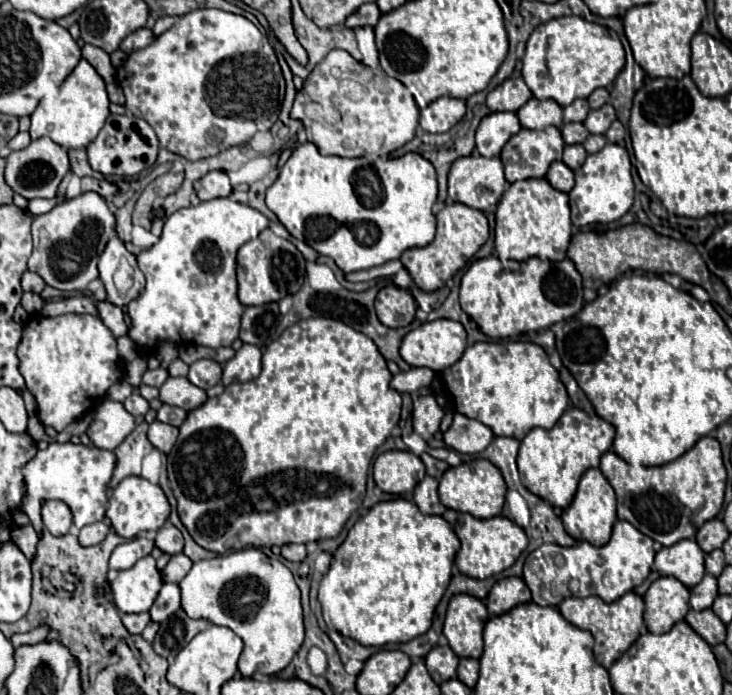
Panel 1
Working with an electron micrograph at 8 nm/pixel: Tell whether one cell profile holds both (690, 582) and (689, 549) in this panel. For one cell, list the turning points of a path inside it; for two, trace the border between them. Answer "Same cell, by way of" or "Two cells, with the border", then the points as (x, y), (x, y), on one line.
Same cell, by way of (694, 560)

